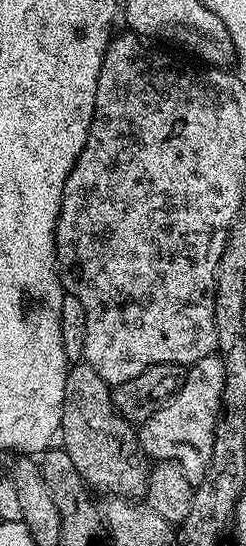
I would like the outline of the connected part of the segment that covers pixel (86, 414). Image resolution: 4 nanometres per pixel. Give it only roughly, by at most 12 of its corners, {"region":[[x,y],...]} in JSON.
{"region":[[85,361],[67,370],[60,443],[87,488],[138,501],[148,459]]}

